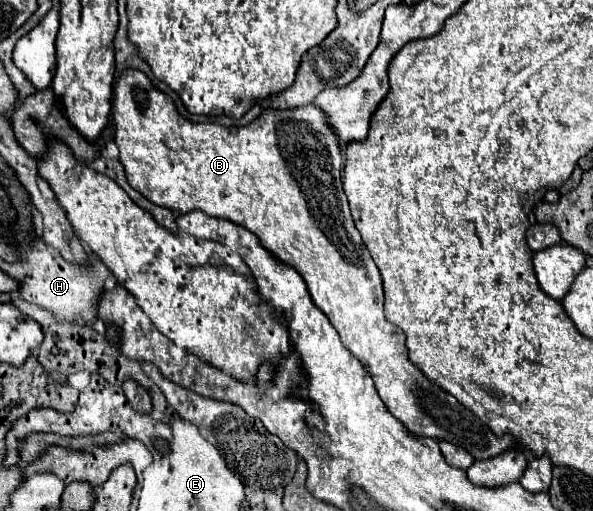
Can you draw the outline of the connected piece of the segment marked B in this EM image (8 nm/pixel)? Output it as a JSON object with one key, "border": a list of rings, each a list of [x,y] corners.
{"border":[[[132,68],[128,72],[120,72],[120,78],[114,82],[114,100],[112,100],[112,122],[114,122],[114,142],[120,148],[120,162],[126,170],[126,178],[128,184],[132,188],[136,188],[140,194],[144,194],[150,202],[172,208],[176,212],[190,212],[190,210],[202,210],[208,216],[214,218],[226,218],[232,220],[244,228],[248,228],[250,232],[258,234],[260,242],[264,244],[264,248],[272,250],[272,254],[276,258],[280,258],[282,262],[298,268],[300,276],[304,278],[308,292],[314,300],[314,304],[328,316],[330,324],[336,328],[336,332],[340,334],[342,344],[360,360],[360,364],[368,370],[368,374],[374,380],[374,386],[378,390],[378,396],[382,398],[384,406],[390,410],[390,414],[394,418],[398,418],[402,424],[406,424],[406,428],[418,436],[428,436],[428,438],[440,438],[440,440],[448,440],[456,446],[462,446],[466,452],[470,452],[476,460],[486,460],[492,458],[496,454],[500,454],[502,450],[514,446],[514,440],[510,436],[494,436],[476,416],[472,420],[472,412],[468,408],[464,408],[454,396],[450,396],[448,392],[444,392],[440,386],[436,386],[416,364],[412,364],[412,360],[408,358],[408,348],[406,348],[406,336],[400,328],[396,328],[394,324],[390,324],[384,318],[384,294],[382,294],[382,278],[380,272],[368,252],[368,248],[362,242],[360,232],[354,226],[354,220],[350,216],[350,208],[348,208],[348,198],[342,190],[342,148],[340,148],[340,140],[338,136],[332,132],[332,124],[328,124],[328,116],[324,116],[324,112],[320,108],[314,106],[302,106],[302,108],[292,108],[292,110],[276,110],[276,108],[268,108],[264,110],[256,120],[252,120],[246,126],[238,126],[238,128],[228,128],[228,126],[220,126],[214,122],[190,122],[186,118],[182,118],[172,102],[172,98],[168,94],[164,94],[162,90],[158,90],[156,86],[152,86],[150,78],[144,72],[132,72]]]}

